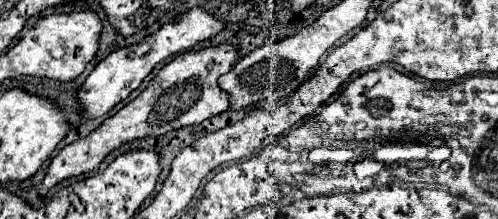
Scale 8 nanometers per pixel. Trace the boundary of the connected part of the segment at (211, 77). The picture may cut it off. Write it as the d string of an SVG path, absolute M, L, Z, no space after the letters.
M216 46L216 48L206 48L198 52L186 52L170 60L146 86L146 90L136 96L132 102L128 102L124 108L120 108L114 116L106 118L96 130L92 130L86 138L76 140L68 146L64 146L50 162L50 168L38 188L38 196L46 196L50 188L54 188L58 182L96 172L100 162L120 148L126 142L134 142L140 138L150 138L150 136L162 136L172 130L184 128L184 126L194 126L202 124L204 120L224 112L228 108L228 94L222 94L218 88L218 78L226 74L238 60L238 54L234 46Z

